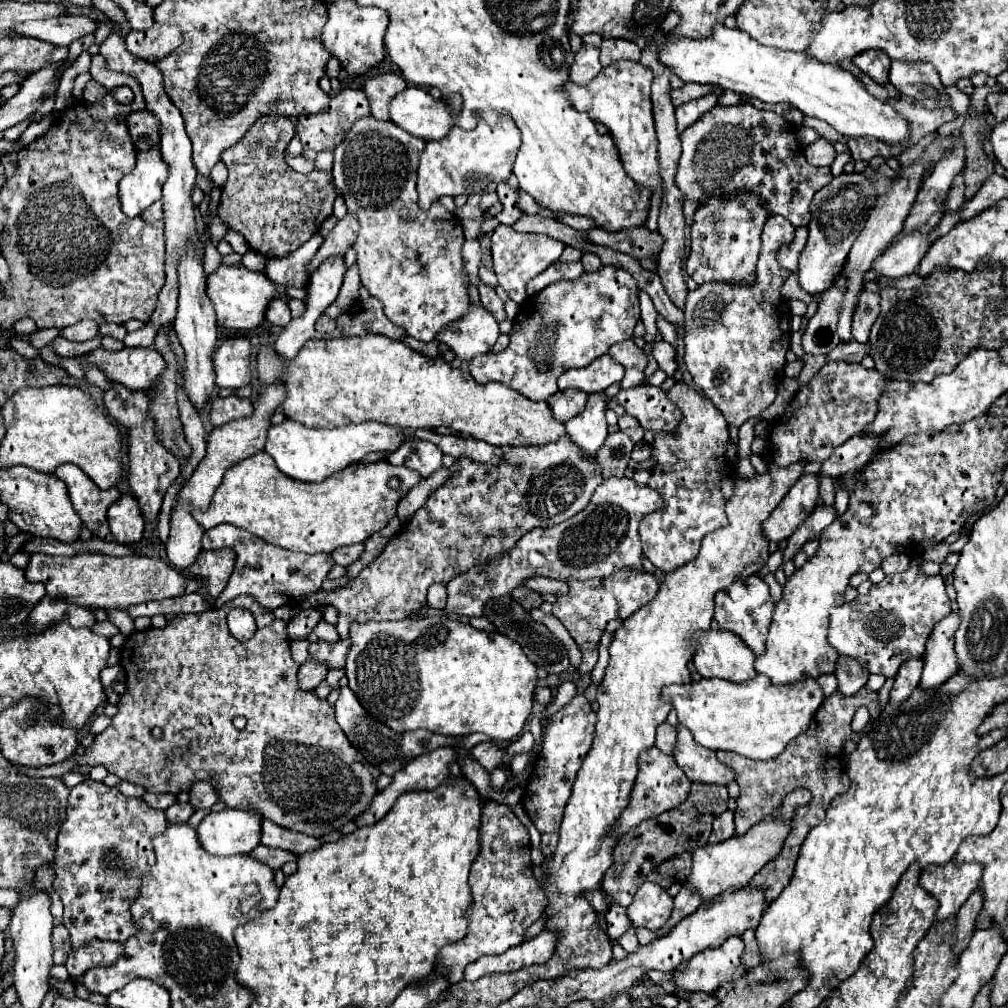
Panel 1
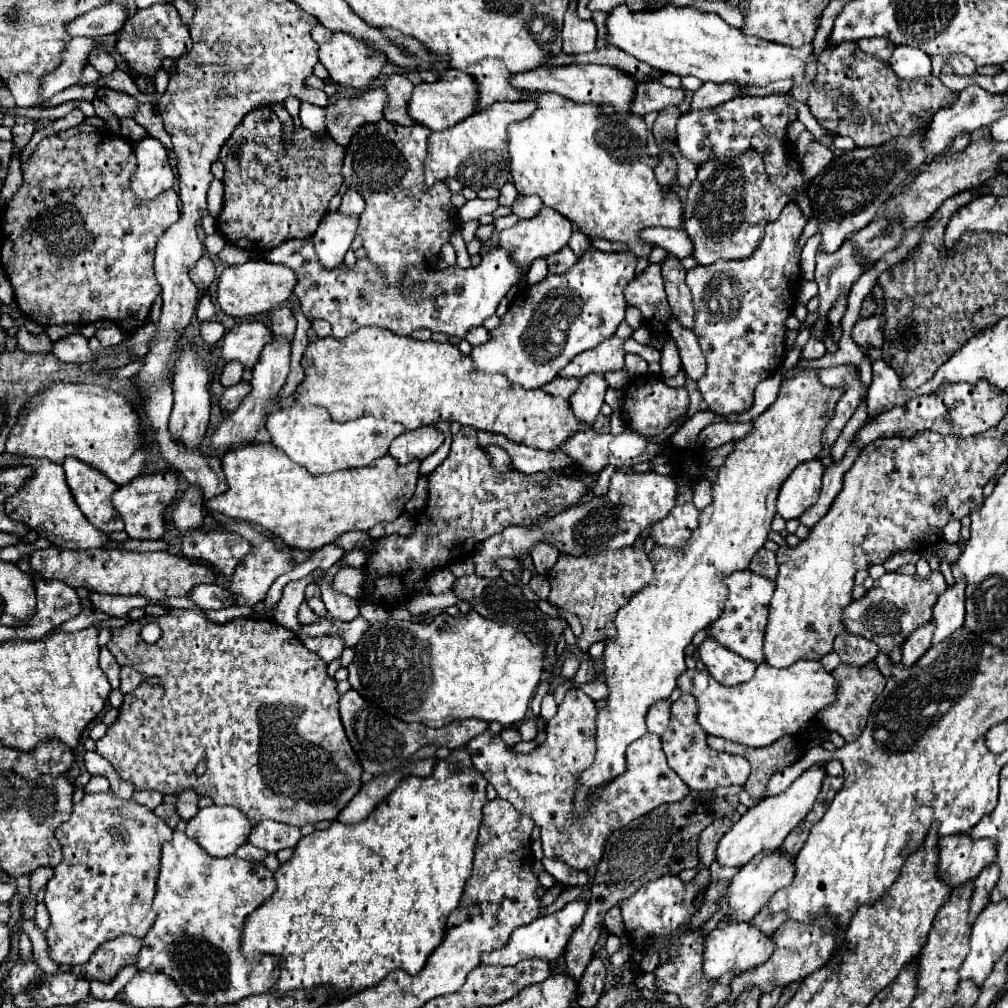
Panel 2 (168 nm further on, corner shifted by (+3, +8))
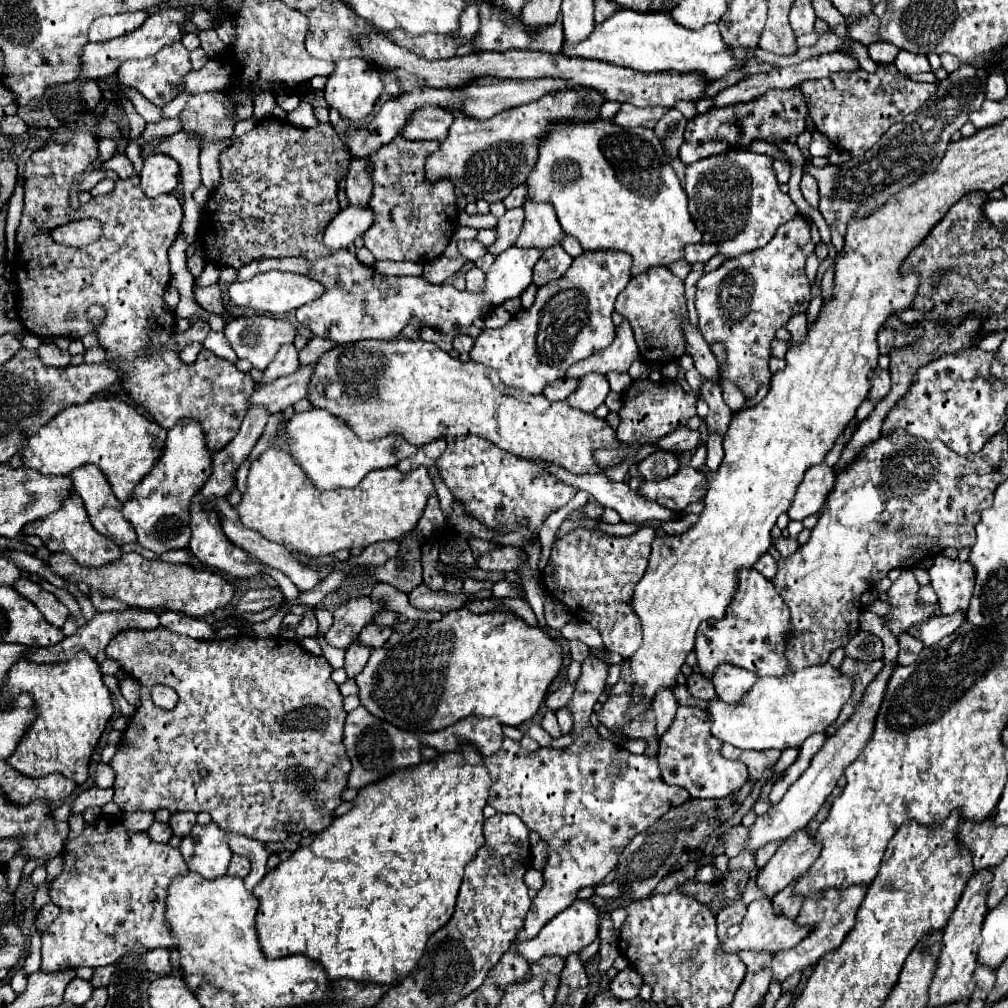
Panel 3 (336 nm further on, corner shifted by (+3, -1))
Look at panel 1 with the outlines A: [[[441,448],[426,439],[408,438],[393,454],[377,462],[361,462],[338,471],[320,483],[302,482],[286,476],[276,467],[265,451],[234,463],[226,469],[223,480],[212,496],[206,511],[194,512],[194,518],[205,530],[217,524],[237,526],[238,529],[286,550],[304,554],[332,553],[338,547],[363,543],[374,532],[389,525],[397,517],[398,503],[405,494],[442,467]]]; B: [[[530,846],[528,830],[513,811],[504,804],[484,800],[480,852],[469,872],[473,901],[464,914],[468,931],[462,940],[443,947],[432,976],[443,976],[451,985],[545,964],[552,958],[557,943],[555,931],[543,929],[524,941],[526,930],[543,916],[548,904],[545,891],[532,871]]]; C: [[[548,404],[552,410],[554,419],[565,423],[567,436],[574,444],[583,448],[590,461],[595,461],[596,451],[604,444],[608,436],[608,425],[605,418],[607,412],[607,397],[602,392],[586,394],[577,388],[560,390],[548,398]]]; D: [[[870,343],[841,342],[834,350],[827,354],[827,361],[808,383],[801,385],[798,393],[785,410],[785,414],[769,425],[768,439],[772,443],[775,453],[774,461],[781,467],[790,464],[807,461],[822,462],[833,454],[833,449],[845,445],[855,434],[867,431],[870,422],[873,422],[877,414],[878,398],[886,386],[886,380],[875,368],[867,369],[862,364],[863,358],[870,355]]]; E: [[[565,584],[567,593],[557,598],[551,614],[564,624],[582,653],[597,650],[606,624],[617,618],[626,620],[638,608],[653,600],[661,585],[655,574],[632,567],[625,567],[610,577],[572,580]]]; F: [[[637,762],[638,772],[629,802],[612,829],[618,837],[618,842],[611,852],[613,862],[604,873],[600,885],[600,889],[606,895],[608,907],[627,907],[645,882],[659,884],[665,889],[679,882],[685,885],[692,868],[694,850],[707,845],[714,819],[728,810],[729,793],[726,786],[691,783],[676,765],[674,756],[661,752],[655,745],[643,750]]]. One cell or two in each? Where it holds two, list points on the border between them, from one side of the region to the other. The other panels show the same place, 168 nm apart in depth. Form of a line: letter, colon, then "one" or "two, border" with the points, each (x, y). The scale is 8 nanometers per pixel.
A: two, border (386, 458), (391, 464), (410, 467), (422, 477)
B: two, border (523, 941), (512, 945), (503, 953), (485, 954), (478, 957), (464, 969), (464, 979)
C: two, border (589, 395), (585, 401), (584, 408), (564, 422)
D: two, border (827, 361), (840, 360), (861, 363)
E: one
F: two, border (691, 783), (685, 799), (679, 805), (638, 823), (618, 838)

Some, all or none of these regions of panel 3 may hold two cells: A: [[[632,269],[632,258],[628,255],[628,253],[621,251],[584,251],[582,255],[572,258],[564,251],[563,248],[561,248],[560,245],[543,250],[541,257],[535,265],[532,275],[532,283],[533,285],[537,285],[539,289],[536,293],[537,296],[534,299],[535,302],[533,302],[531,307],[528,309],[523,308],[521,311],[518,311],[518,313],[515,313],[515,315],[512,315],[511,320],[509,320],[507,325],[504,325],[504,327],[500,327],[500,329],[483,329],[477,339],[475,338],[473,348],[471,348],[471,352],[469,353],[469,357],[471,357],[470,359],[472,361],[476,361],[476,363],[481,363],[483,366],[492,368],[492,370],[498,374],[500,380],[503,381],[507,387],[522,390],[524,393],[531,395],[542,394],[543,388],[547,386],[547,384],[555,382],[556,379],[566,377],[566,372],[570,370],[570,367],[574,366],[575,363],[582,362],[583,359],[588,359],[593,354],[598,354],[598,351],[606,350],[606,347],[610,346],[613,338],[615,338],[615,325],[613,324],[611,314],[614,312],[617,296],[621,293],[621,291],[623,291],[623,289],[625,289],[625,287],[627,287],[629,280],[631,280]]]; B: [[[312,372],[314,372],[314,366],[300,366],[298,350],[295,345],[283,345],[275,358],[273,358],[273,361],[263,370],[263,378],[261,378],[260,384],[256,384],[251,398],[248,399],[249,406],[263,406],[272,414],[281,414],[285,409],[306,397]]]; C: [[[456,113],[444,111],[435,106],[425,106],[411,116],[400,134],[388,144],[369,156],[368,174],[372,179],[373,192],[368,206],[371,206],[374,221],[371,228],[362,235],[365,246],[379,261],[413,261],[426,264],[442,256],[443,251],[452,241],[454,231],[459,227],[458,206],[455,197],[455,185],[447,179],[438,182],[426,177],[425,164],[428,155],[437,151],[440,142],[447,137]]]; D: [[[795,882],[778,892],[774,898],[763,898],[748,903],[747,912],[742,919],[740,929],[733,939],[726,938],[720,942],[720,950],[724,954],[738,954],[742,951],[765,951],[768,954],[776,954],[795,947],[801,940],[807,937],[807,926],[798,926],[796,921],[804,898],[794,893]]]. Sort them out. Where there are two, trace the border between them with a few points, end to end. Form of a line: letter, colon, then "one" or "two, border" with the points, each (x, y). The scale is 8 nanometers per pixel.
A: two, border (573, 258), (562, 275), (538, 287)
B: two, border (300, 367), (270, 382), (259, 384)
C: two, border (399, 134), (411, 140), (436, 140), (439, 142)
D: two, border (772, 898), (771, 902), (774, 910), (785, 914), (793, 920)

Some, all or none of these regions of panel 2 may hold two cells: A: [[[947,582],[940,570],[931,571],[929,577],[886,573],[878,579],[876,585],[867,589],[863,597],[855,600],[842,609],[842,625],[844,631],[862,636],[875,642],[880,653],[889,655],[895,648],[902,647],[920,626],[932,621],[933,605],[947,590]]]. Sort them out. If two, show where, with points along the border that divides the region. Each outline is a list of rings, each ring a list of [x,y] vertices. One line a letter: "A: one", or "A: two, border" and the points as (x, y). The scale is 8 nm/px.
A: one

